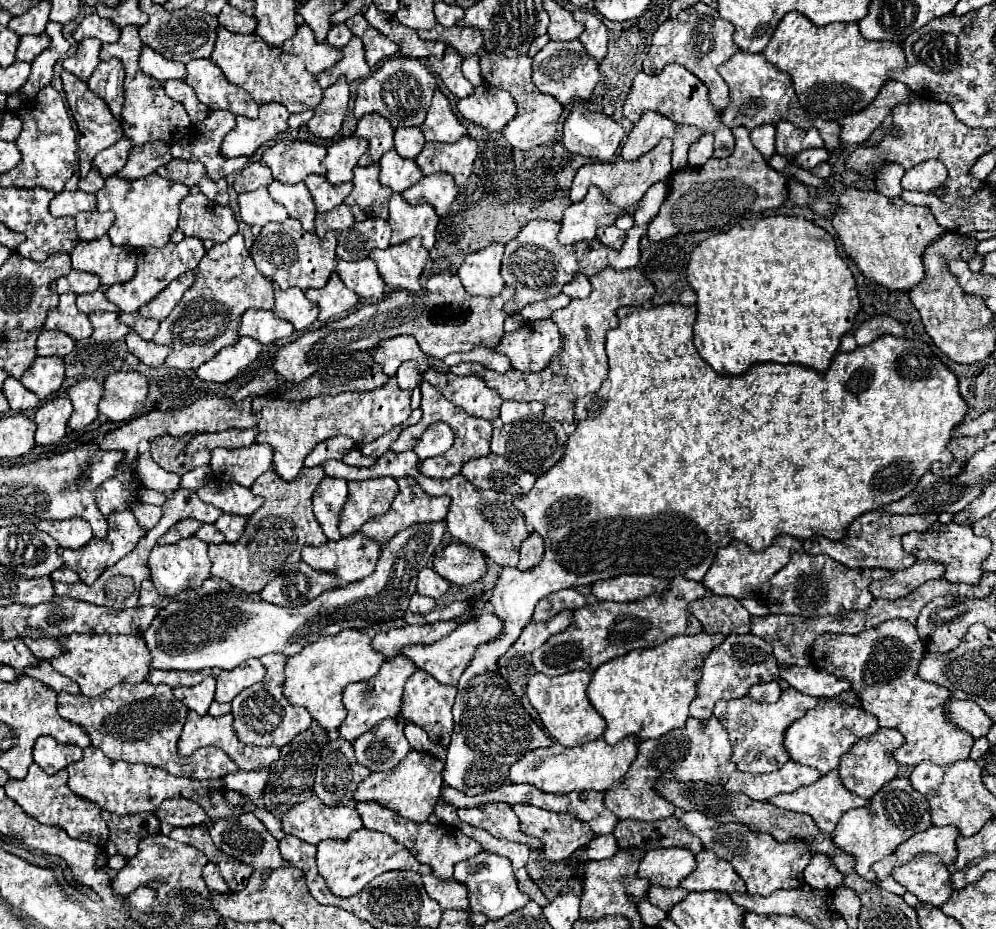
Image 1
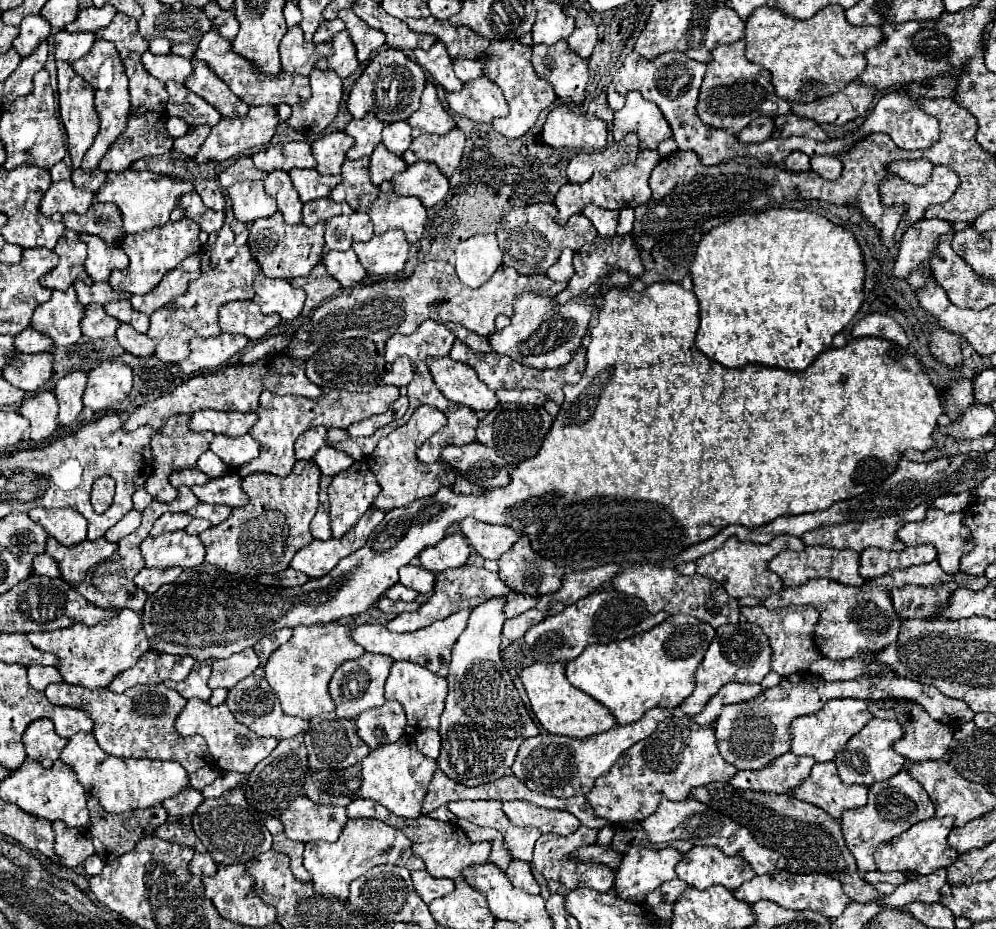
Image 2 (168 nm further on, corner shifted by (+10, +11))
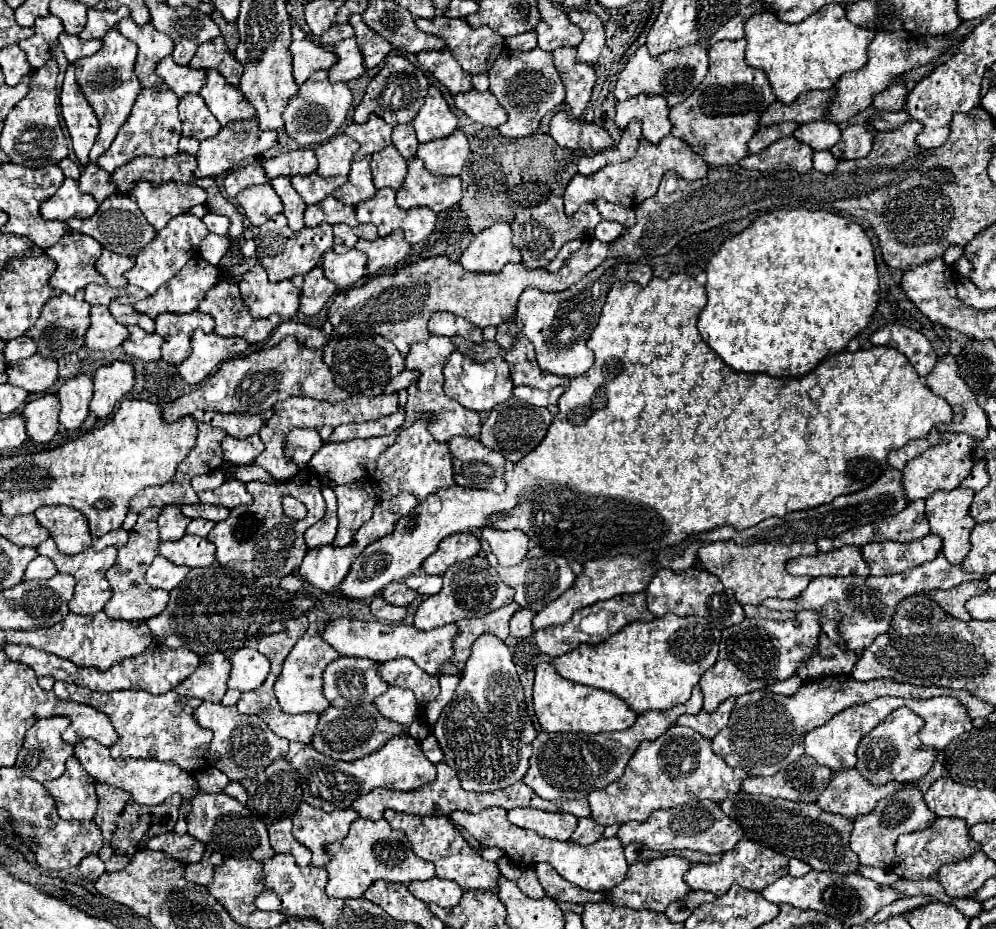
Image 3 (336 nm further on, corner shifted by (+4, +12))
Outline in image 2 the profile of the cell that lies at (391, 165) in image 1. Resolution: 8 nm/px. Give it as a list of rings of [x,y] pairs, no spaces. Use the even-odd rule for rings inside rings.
[[[382,143],[370,155],[370,179],[374,185],[382,181],[390,181],[396,173],[406,171],[406,161],[394,153],[390,153]]]

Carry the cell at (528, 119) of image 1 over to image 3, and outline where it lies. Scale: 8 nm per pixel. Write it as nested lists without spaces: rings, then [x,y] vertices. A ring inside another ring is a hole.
[[[506,48],[504,54],[500,54],[496,64],[488,72],[488,76],[490,92],[508,112],[508,122],[498,128],[508,138],[530,136],[532,132],[538,130],[540,120],[548,112],[554,112],[564,102],[564,86],[554,66],[554,58],[550,52],[544,52],[540,48],[534,48],[530,52],[514,52]]]

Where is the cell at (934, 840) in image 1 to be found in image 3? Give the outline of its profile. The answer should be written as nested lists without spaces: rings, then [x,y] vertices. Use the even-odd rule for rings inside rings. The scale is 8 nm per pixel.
[[[936,818],[934,824],[920,832],[910,832],[898,838],[896,842],[896,860],[892,864],[892,870],[906,880],[926,880],[928,876],[936,874],[936,870],[942,864],[954,864],[962,862],[974,852],[980,850],[980,844],[974,842],[974,850],[970,850],[970,834],[968,826],[960,818]]]

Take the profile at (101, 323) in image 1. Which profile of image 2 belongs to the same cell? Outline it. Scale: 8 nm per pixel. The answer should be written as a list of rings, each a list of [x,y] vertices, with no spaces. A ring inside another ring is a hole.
[[[90,303],[86,307],[86,315],[82,319],[82,333],[86,337],[90,337],[90,339],[114,337],[118,327],[120,327],[120,321],[106,315],[106,311],[100,303]]]

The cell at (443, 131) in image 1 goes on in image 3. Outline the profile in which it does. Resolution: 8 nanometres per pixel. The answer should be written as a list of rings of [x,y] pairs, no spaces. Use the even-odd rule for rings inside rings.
[[[430,86],[424,106],[420,108],[418,116],[412,122],[418,142],[430,142],[436,138],[446,138],[458,128],[456,114],[448,108],[446,100],[442,98],[436,86]]]

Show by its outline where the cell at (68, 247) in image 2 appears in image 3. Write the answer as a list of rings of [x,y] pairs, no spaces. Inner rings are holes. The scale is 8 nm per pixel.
[[[66,230],[62,240],[44,250],[44,254],[56,262],[56,272],[50,276],[52,288],[74,294],[90,282],[104,284],[104,278],[94,268],[102,254],[102,246],[94,238]]]

